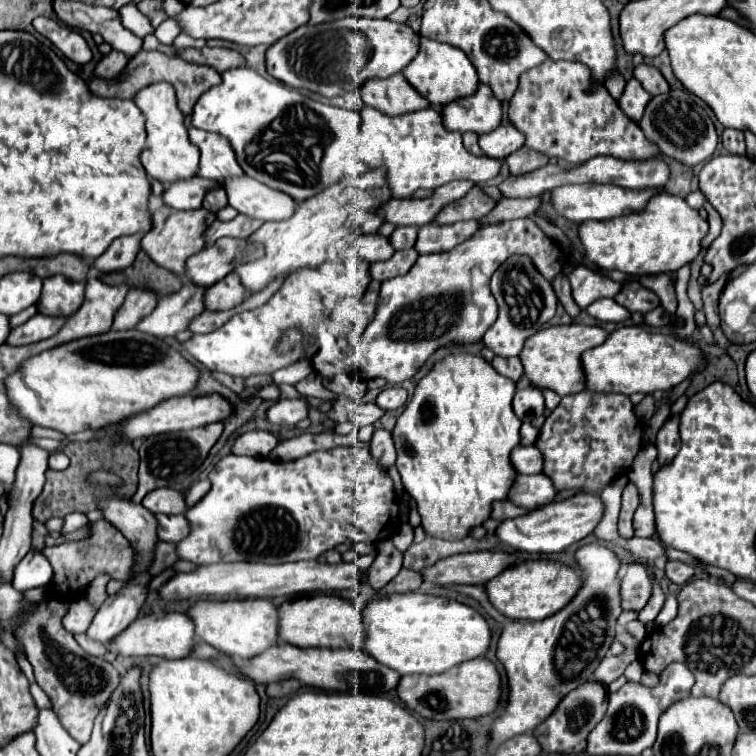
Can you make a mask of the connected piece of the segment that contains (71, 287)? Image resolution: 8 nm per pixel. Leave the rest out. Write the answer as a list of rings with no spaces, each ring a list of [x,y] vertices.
[[[54,275],[44,279],[42,299],[38,299],[36,307],[42,315],[50,317],[70,317],[82,305],[84,283],[76,283],[66,279],[64,275]]]

